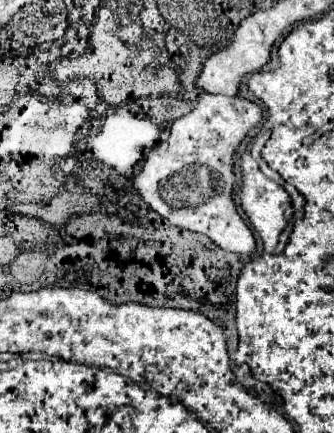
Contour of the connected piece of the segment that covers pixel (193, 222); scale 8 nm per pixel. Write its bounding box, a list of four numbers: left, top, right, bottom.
[134,94,262,254]

